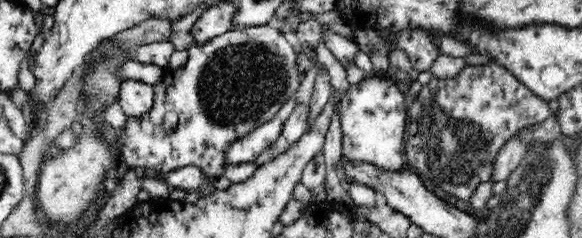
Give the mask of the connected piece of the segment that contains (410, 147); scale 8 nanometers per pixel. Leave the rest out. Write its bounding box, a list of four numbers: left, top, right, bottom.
[405,62,551,201]

